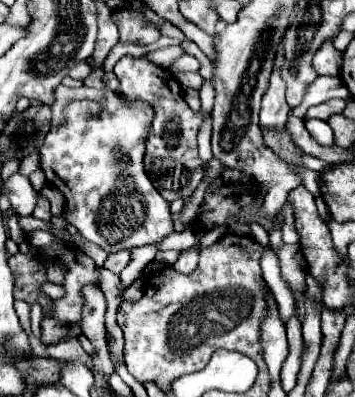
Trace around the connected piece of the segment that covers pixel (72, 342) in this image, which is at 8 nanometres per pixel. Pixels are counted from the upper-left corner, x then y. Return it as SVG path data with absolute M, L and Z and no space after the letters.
M27 333L27 335L29 335L29 339L31 339L31 349L33 349L33 355L35 355L35 357L55 357L55 359L59 359L59 361L63 361L63 359L77 359L77 361L87 363L87 366L93 372L91 357L82 348L78 337L73 337L73 339L69 339L69 341L61 341L61 343L57 343L57 345L43 347L43 345L33 337L33 333Z

